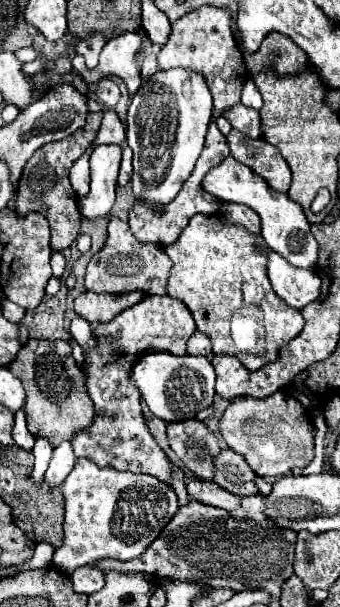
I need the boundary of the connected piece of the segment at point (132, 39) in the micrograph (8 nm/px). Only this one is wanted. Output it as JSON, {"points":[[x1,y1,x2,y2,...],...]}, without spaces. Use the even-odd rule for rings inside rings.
{"points":[[123,33,107,41,105,49,101,51,99,65,88,69,82,55,75,55,71,61,73,70,86,83,98,82,100,78,117,75,125,81,129,95,133,95,141,85,141,67,137,65,137,51,145,39,143,33]]}

